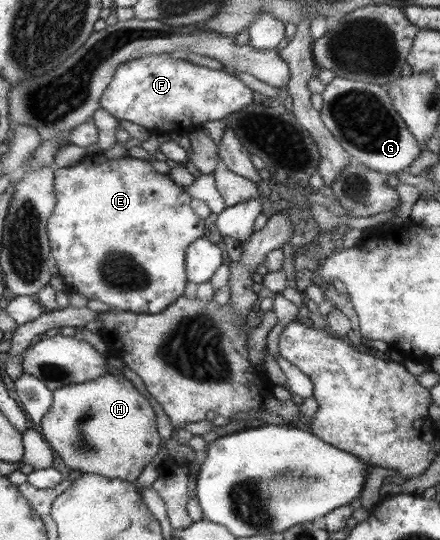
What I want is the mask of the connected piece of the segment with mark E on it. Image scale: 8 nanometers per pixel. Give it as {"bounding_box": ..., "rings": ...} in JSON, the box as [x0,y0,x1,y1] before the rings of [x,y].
{"bounding_box":[46,153,204,314],"rings":[[[100,153],[84,157],[76,165],[53,170],[55,205],[46,224],[49,253],[63,285],[86,299],[106,303],[112,311],[156,314],[182,296],[186,285],[185,252],[204,232],[204,223],[189,207],[189,196],[166,174],[156,172],[144,159],[120,156],[108,159]]]}

